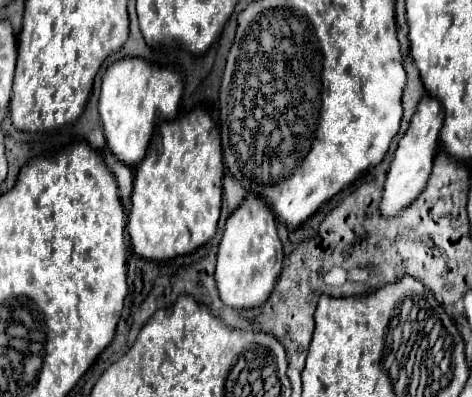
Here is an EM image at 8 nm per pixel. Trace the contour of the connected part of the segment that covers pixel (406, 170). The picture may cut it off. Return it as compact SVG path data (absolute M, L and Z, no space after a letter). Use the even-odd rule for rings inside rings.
M424 95L420 99L418 109L416 109L416 113L410 121L410 127L408 127L406 135L400 139L398 149L394 153L394 159L390 163L390 171L388 171L388 177L386 177L384 195L382 195L382 203L380 203L382 215L398 215L426 187L430 171L432 171L432 161L434 161L434 155L436 155L438 135L440 135L442 123L444 123L442 105L436 99L432 99L430 95Z

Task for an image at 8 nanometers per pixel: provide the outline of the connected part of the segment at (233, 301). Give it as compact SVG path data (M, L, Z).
M248 197L226 219L216 255L216 283L224 305L234 309L252 309L262 305L274 289L284 263L282 243L276 233L276 215L260 197Z

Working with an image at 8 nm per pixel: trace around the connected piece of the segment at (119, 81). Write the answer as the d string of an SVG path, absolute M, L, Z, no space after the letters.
M124 57L110 65L102 75L100 119L108 149L126 165L138 165L148 149L148 139L162 119L174 119L179 114L180 97L184 91L184 73L176 67L158 67L142 57Z

